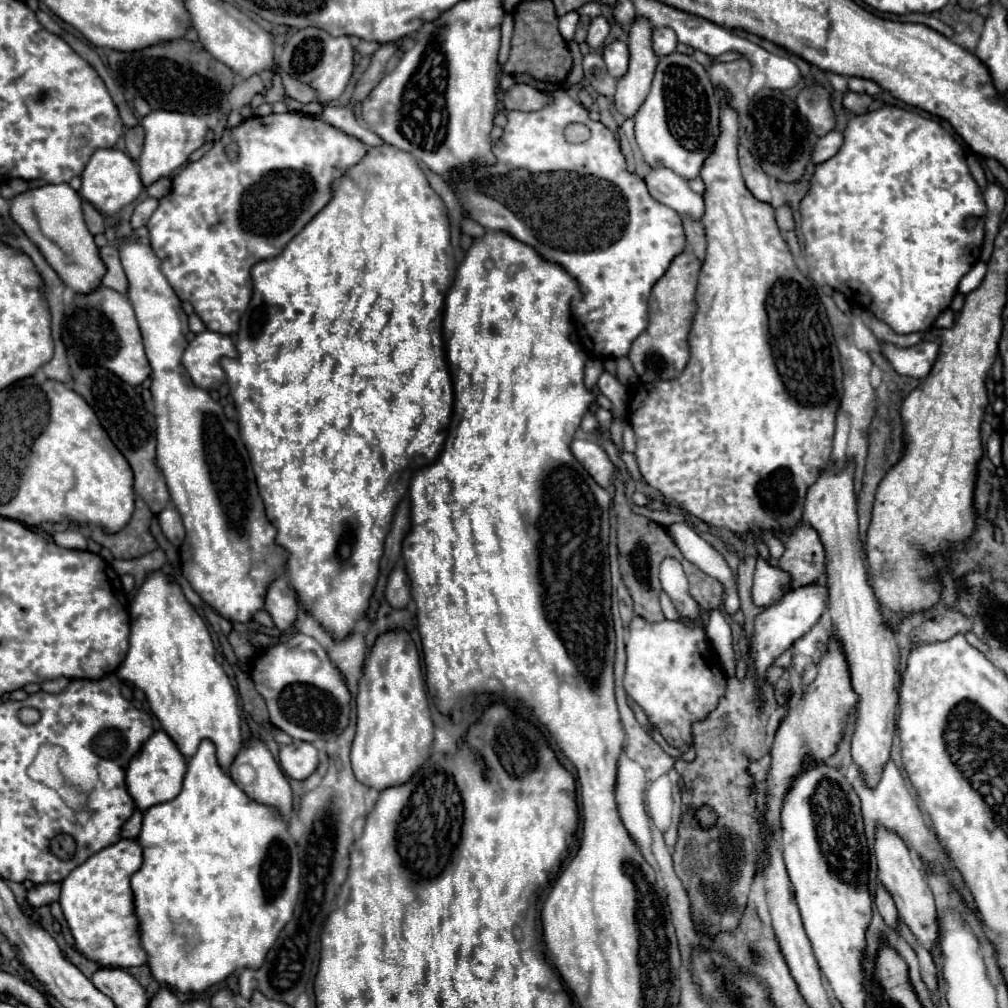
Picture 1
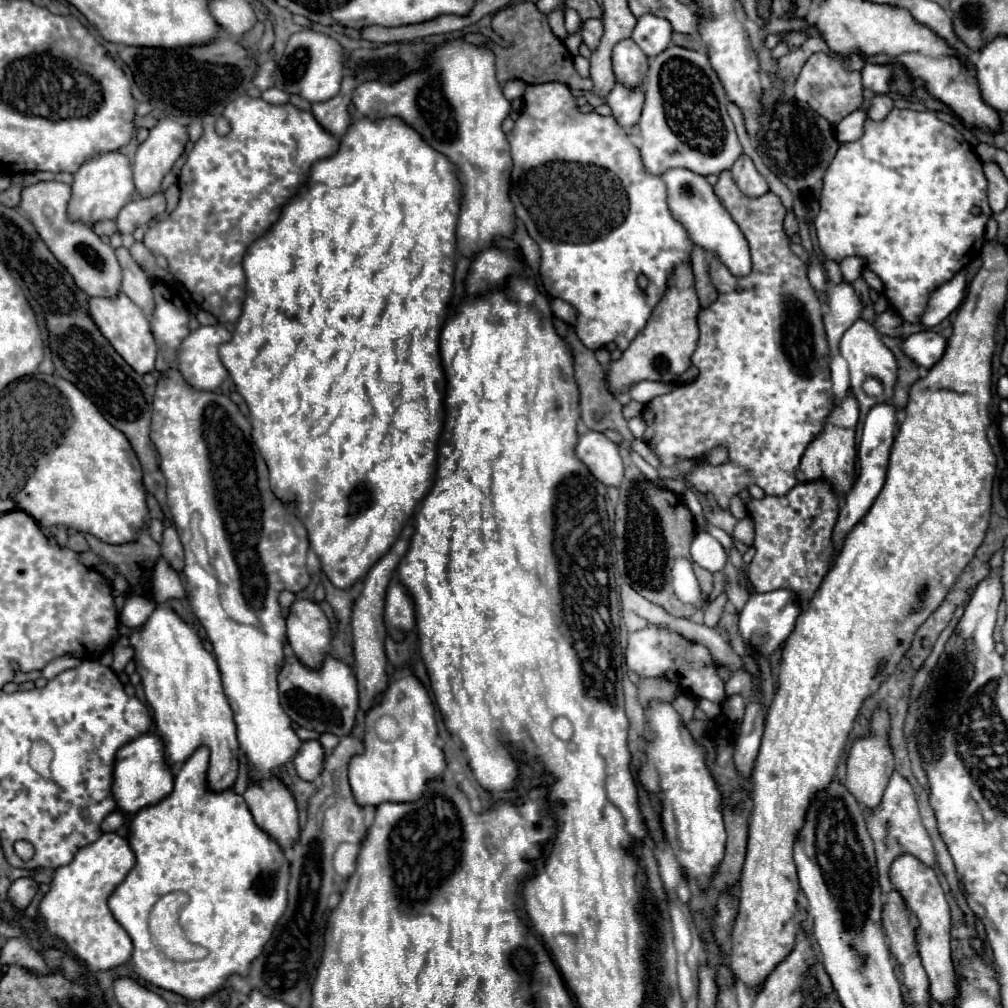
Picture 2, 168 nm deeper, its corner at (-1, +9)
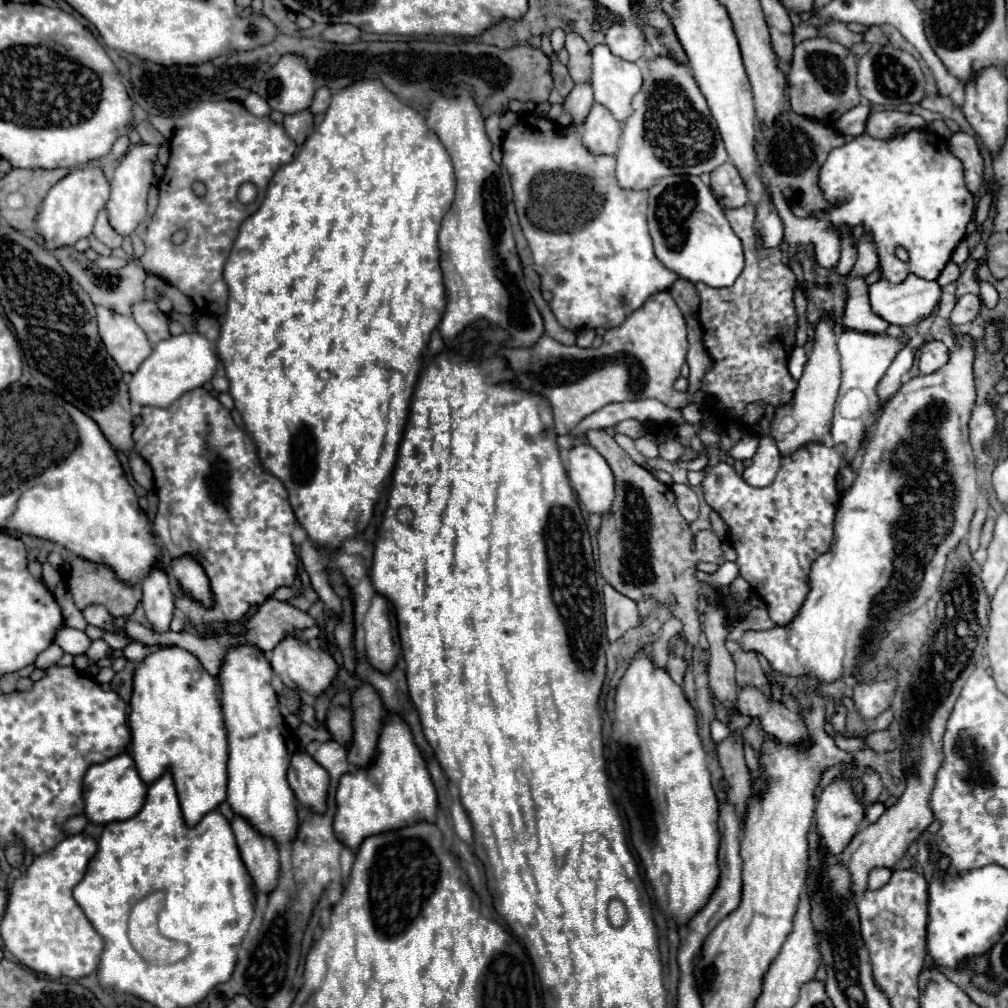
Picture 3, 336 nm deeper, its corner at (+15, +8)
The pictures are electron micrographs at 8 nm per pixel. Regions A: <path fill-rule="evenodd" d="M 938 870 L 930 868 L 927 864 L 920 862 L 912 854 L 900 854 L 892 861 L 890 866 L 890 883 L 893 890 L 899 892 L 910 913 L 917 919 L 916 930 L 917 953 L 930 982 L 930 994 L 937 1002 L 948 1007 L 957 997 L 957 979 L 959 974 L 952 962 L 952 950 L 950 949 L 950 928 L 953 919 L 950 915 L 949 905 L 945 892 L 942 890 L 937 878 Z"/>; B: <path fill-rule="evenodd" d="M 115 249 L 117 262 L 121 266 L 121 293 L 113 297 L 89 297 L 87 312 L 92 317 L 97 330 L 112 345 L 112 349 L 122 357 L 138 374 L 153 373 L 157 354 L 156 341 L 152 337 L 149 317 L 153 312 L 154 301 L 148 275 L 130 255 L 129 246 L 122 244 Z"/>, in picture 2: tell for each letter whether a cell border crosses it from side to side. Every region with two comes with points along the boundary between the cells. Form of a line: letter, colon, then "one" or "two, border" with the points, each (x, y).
A: one
B: two, border (121, 293), (125, 293), (148, 317)

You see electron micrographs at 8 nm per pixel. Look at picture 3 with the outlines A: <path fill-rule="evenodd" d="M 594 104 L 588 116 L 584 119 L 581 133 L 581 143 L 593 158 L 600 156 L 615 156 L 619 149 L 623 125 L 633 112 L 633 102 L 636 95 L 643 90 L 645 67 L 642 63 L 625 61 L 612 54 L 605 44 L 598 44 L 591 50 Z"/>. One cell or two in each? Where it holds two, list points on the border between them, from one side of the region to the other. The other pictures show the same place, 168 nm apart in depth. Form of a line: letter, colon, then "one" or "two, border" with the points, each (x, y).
A: two, border (595, 103), (597, 102), (602, 105), (616, 122), (622, 125)

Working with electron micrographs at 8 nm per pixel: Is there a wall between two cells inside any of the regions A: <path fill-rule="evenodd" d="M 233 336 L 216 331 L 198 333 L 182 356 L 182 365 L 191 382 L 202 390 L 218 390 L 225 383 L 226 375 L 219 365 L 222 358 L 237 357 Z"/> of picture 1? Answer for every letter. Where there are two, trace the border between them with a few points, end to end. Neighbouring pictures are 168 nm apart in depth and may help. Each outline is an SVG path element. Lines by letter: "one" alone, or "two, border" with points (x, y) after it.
A: one

